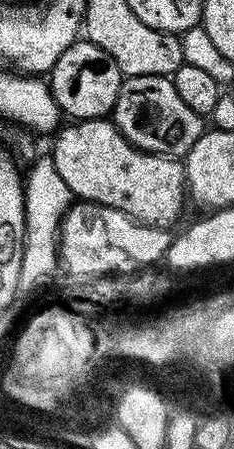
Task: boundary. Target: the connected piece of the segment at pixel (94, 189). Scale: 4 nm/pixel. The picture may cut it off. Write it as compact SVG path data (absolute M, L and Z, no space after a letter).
M109 119L79 121L67 125L58 128L52 138L51 154L56 171L63 182L67 183L74 198L118 209L144 225L172 226L171 223L180 215L181 208L187 205L185 170L180 160L136 149Z

